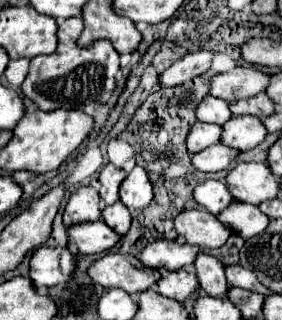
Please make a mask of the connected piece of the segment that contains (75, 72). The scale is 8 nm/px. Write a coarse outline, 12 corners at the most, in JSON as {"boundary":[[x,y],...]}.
{"boundary":[[82,17],[58,25],[38,55],[22,93],[38,109],[78,109],[114,91],[110,41],[76,39]]}

